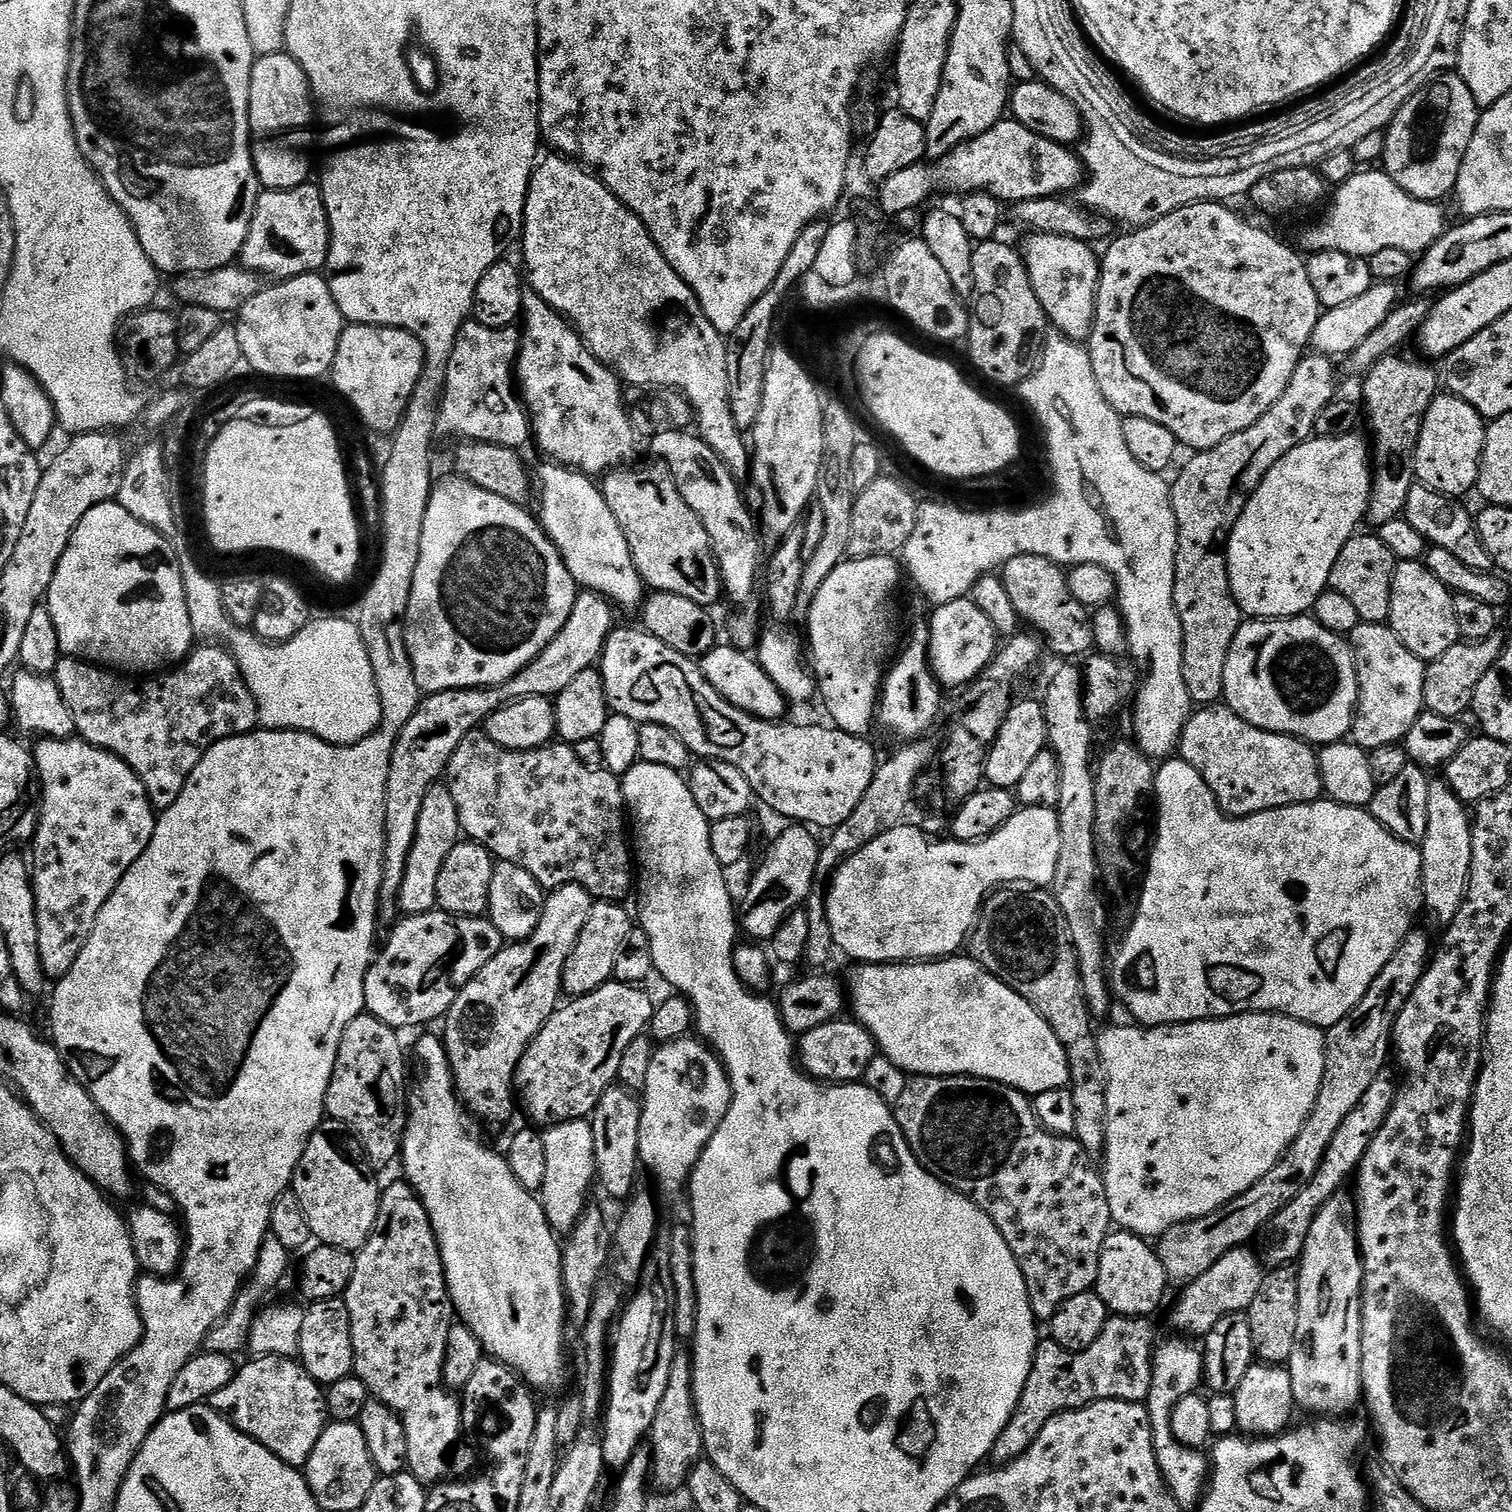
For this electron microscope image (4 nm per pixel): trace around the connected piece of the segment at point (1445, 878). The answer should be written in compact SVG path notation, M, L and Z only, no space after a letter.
M1443 778L1429 779L1428 813L1426 814L1426 838L1419 845L1422 854L1423 907L1440 923L1446 926L1458 914L1470 882L1470 866L1474 858L1472 845L1472 816L1463 800L1450 790Z

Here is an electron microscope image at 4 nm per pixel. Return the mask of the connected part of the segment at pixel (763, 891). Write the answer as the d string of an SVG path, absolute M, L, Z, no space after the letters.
M789 823L776 836L776 841L764 852L748 889L744 892L744 901L738 904L738 924L749 941L768 942L782 926L790 913L797 911L807 901L816 887L818 854L821 841L816 840L817 833L809 825Z

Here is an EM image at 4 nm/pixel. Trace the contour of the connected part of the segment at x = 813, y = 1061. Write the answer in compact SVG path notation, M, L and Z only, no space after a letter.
M837 1018L814 1030L803 1033L798 1040L798 1063L813 1080L833 1084L863 1081L866 1066L878 1054L874 1038L855 1019Z

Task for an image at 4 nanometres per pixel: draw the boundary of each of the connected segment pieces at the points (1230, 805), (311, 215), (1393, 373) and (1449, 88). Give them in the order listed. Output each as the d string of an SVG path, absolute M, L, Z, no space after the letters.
M1204 706L1193 711L1180 735L1178 756L1179 759L1190 762L1190 766L1194 766L1198 774L1202 774L1206 786L1210 786L1210 790L1216 795L1221 810L1233 818L1253 816L1295 804L1313 804L1315 800L1321 799L1324 790L1320 757L1313 745L1294 736L1284 736L1281 732L1255 728L1227 706Z
M309 182L290 190L269 188L256 199L254 218L238 260L261 277L273 276L271 279L276 282L289 280L308 272L319 273L328 263L331 241L332 231L319 183Z
M1391 354L1384 356L1365 375L1362 388L1362 410L1364 418L1372 432L1370 435L1370 459L1374 465L1372 470L1371 496L1368 499L1365 521L1373 529L1379 530L1386 522L1401 519L1406 506L1406 498L1410 498L1410 490L1414 483L1414 449L1418 442L1418 434L1422 430L1422 421L1430 402L1438 395L1438 372L1423 359L1415 360L1412 356Z
M1440 74L1431 82L1420 88L1409 100L1399 108L1396 117L1386 129L1386 150L1382 157L1383 171L1406 194L1425 202L1443 201L1443 196L1451 197L1456 190L1458 174L1462 170L1462 162L1466 158L1466 150L1470 150L1470 138L1474 138L1474 130L1480 121L1481 108L1474 102L1474 94L1466 87L1466 82L1458 74Z

